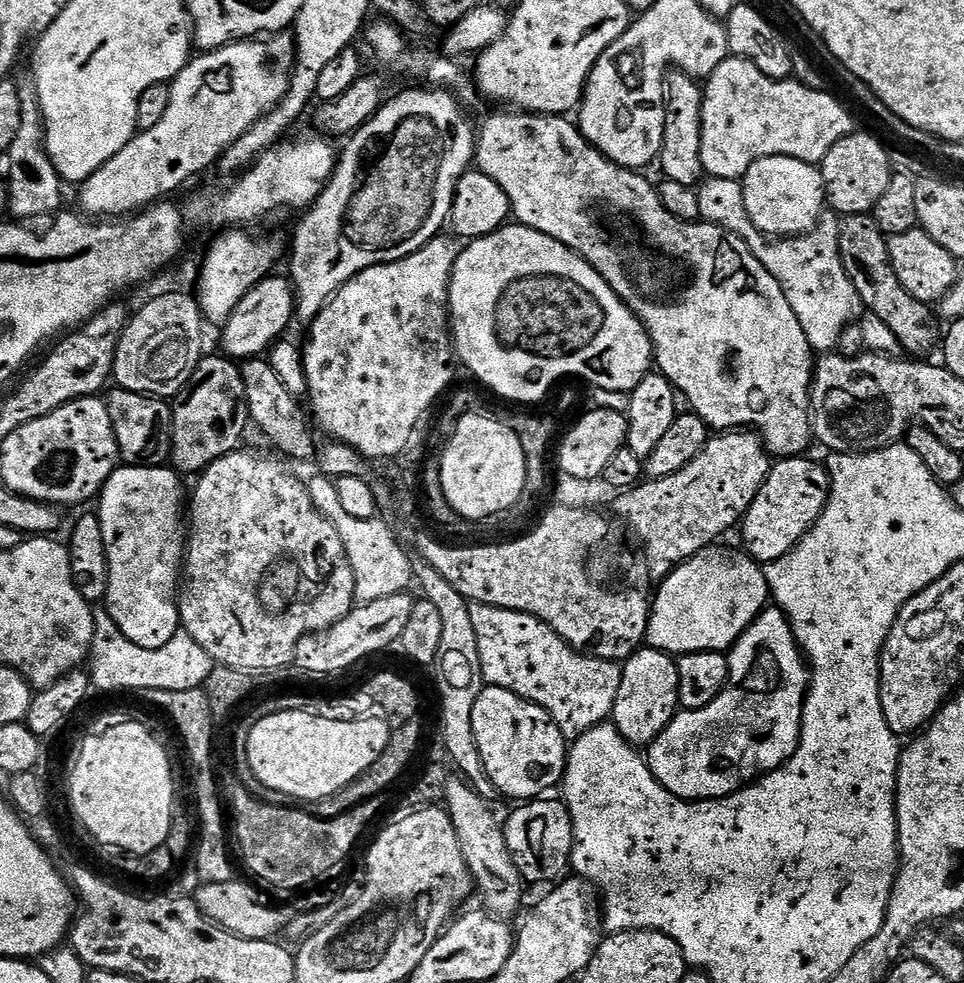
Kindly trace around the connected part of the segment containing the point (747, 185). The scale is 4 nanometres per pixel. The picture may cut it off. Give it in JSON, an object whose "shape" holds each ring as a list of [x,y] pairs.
{"shape":[[[767,156],[754,162],[742,178],[742,187],[750,222],[769,238],[803,236],[816,227],[821,219],[820,211],[826,208],[819,167],[794,158]]]}

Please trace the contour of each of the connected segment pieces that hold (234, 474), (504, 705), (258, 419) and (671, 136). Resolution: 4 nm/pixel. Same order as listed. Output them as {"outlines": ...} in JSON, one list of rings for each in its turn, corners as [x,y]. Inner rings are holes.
{"outlines":[[[[237,450],[218,458],[210,467],[199,473],[196,489],[190,492],[190,516],[192,512],[192,528],[186,532],[186,551],[182,565],[182,583],[178,588],[180,606],[180,623],[206,654],[221,668],[233,668],[239,672],[276,672],[279,668],[291,665],[296,654],[298,642],[306,635],[314,635],[326,631],[337,624],[346,614],[351,612],[357,603],[354,570],[350,566],[350,558],[346,558],[346,550],[342,546],[342,538],[338,538],[338,530],[314,506],[308,493],[307,483],[299,480],[294,473],[288,472],[283,459],[275,455],[267,456],[264,452],[244,452]]],[[[486,686],[478,694],[478,702],[474,702],[472,721],[482,766],[501,797],[509,796],[510,799],[516,800],[512,802],[535,800],[551,793],[548,791],[563,781],[564,769],[568,766],[569,745],[562,730],[555,725],[550,714],[542,706],[524,700],[510,690]]],[[[256,357],[245,360],[241,365],[243,374],[243,386],[246,390],[246,402],[248,416],[251,423],[260,428],[261,432],[270,440],[271,444],[287,459],[310,460],[316,452],[316,444],[310,432],[312,431],[307,413],[297,405],[297,399],[289,394],[282,386],[278,376],[274,374],[274,368],[267,359]],[[308,419],[308,422],[306,420]],[[290,457],[290,458],[289,458]]],[[[677,68],[671,69],[665,75],[664,83],[664,120],[663,120],[663,142],[660,144],[658,165],[664,173],[663,179],[670,182],[682,182],[682,186],[696,186],[701,183],[705,175],[701,166],[701,102],[703,91],[697,81]]]]}

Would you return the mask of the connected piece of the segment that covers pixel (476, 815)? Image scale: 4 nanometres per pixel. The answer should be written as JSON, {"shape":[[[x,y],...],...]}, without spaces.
{"shape":[[[463,778],[449,779],[442,800],[448,817],[454,822],[454,830],[458,834],[466,866],[472,872],[475,887],[484,895],[483,907],[497,918],[512,918],[516,911],[521,911],[520,899],[524,896],[526,885],[506,846],[504,825],[499,819],[496,821],[496,816],[492,813],[493,805],[483,800]]]}

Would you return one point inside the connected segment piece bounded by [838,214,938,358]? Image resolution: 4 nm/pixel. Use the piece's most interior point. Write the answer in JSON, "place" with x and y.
{"place":[863,248]}

